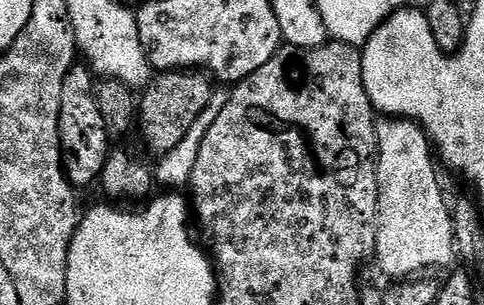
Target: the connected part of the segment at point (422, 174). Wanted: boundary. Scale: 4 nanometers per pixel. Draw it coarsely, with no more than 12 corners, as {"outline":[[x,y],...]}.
{"outline":[[377,123],[375,263],[393,281],[455,263],[431,140]]}

